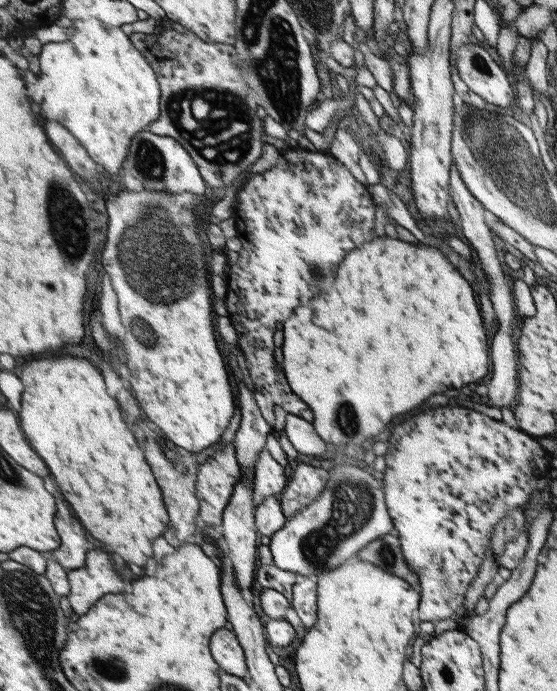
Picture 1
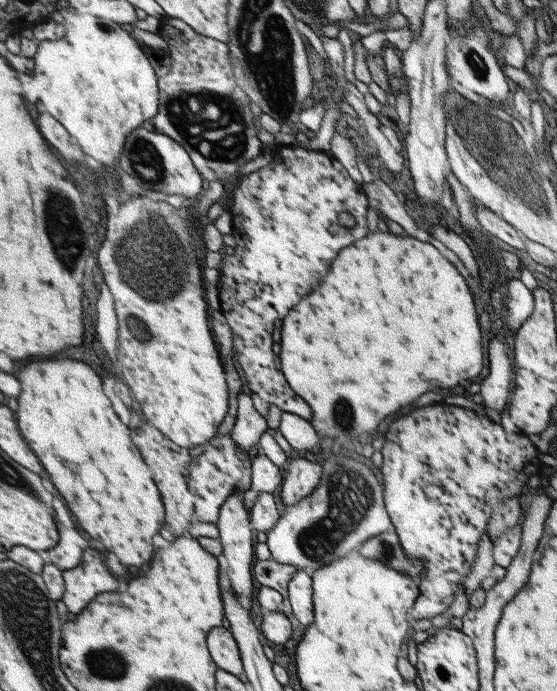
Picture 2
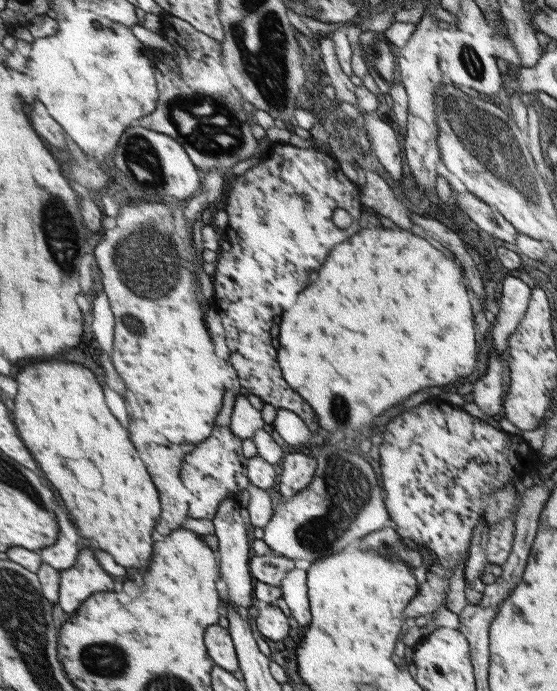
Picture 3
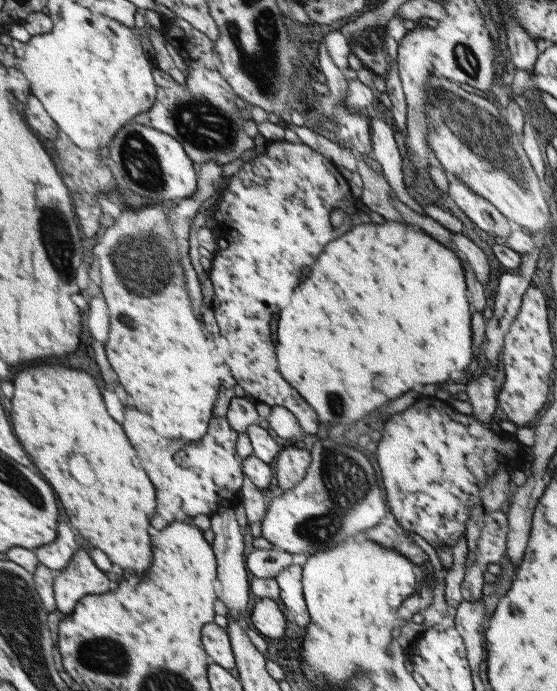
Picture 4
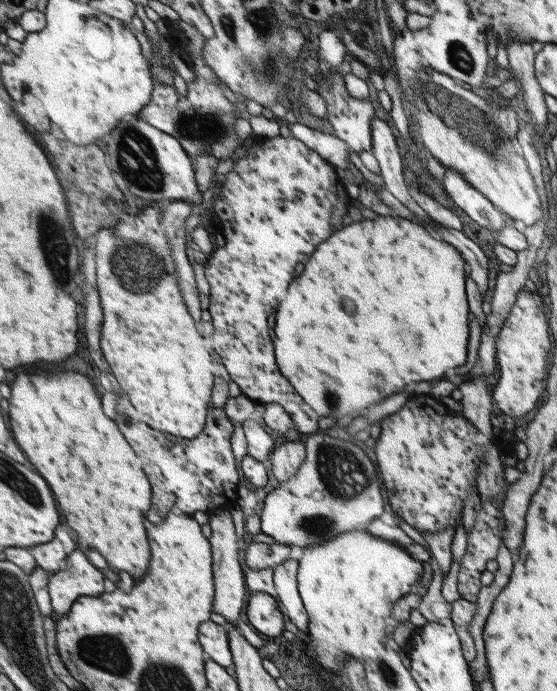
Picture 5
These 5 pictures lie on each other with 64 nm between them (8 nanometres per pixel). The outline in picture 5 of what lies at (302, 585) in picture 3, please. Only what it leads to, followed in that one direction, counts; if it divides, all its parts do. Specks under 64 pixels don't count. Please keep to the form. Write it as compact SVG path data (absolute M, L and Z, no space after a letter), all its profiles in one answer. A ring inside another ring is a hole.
M292 558L284 559L284 562L278 563L272 570L273 580L278 594L276 599L278 602L282 602L286 616L302 632L308 633L309 618L298 592L298 563L299 561Z

